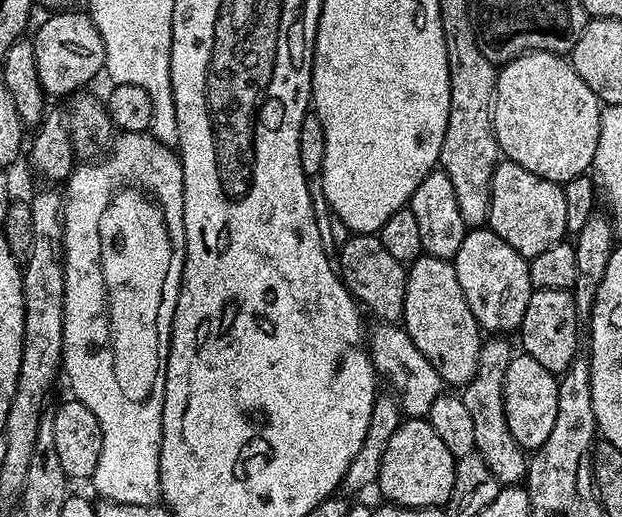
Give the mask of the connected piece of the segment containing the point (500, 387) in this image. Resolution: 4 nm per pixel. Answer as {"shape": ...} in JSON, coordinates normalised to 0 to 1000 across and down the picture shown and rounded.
{"shape":[[[788,650],[777,660],[772,673],[772,696],[765,712],[765,727],[751,747],[741,749],[740,768],[746,774],[746,789],[752,789],[752,807],[759,812],[759,836],[765,841],[762,868],[767,878],[785,897],[791,921],[807,940],[831,940],[846,923],[849,907],[849,878],[836,859],[830,859],[830,849],[823,845],[823,836],[817,836],[817,805],[810,805],[810,720],[817,720],[817,704],[823,691],[823,675],[812,652]]]}

